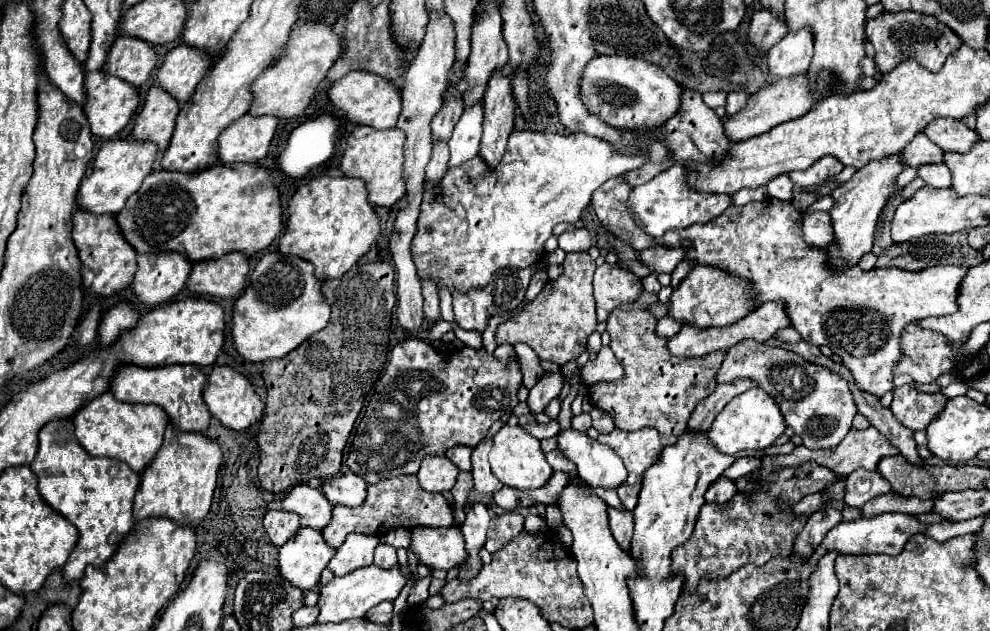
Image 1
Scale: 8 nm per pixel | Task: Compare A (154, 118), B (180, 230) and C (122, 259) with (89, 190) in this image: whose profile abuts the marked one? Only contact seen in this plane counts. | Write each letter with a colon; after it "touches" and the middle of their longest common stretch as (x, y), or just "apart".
A: touches (147, 140)
B: touches (135, 191)
C: touches (95, 213)

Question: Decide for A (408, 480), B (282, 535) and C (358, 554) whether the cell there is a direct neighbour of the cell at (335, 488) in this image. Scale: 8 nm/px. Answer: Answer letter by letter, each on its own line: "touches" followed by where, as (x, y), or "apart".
A: touches (353, 506)
B: apart
C: apart

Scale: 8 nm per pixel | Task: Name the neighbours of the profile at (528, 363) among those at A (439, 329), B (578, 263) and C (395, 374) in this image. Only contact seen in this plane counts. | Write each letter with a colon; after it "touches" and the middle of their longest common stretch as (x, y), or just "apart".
A: apart
B: touches (531, 348)
C: touches (519, 368)

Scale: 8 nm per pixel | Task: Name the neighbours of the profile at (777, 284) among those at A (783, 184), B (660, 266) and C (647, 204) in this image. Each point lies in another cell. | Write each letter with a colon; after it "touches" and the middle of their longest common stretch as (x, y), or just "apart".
A: touches (779, 199)
B: touches (668, 247)
C: touches (669, 229)

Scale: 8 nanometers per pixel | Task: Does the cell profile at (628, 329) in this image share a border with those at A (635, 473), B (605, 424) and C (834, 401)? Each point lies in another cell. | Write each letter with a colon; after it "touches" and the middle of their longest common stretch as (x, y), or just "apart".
A: touches (647, 426)
B: touches (607, 413)
C: touches (718, 368)

